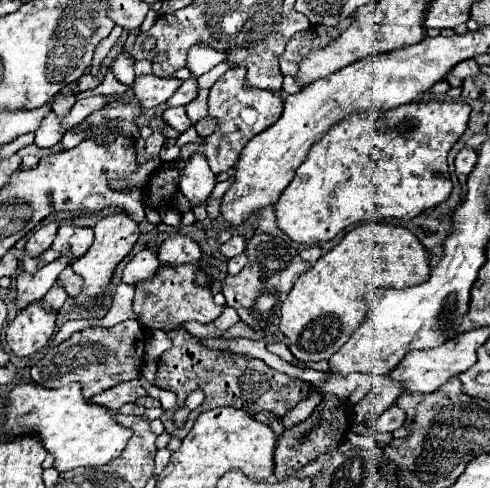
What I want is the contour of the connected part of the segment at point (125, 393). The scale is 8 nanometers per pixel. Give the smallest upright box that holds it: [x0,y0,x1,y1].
[92,380,146,412]

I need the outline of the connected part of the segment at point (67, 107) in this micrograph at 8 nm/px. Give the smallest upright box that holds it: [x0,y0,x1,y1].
[52,94,76,120]

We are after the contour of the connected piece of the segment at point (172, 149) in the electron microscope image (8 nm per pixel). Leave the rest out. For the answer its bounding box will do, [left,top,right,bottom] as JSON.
[160,140,178,162]

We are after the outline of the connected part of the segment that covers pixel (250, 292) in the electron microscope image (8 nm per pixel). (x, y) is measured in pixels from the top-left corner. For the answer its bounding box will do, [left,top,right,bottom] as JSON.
[222,232,310,334]

